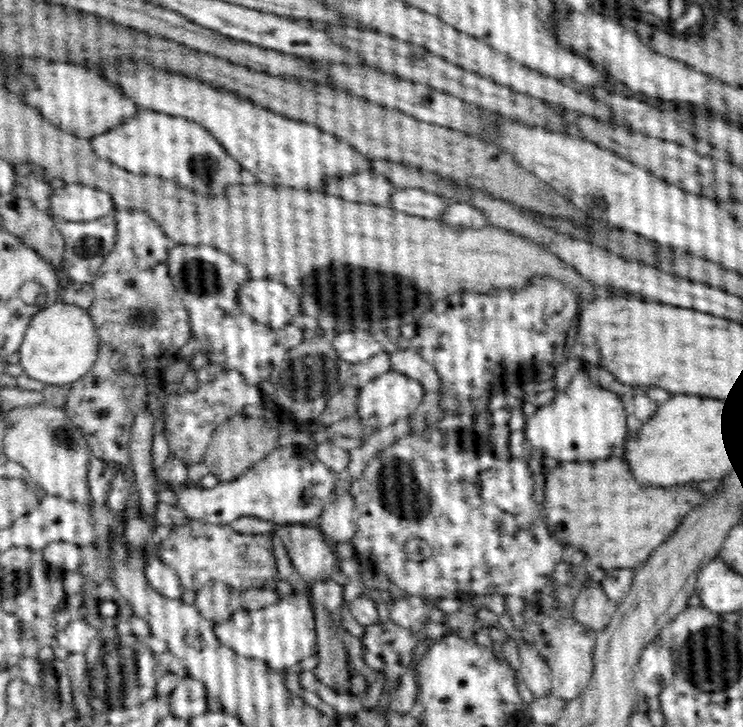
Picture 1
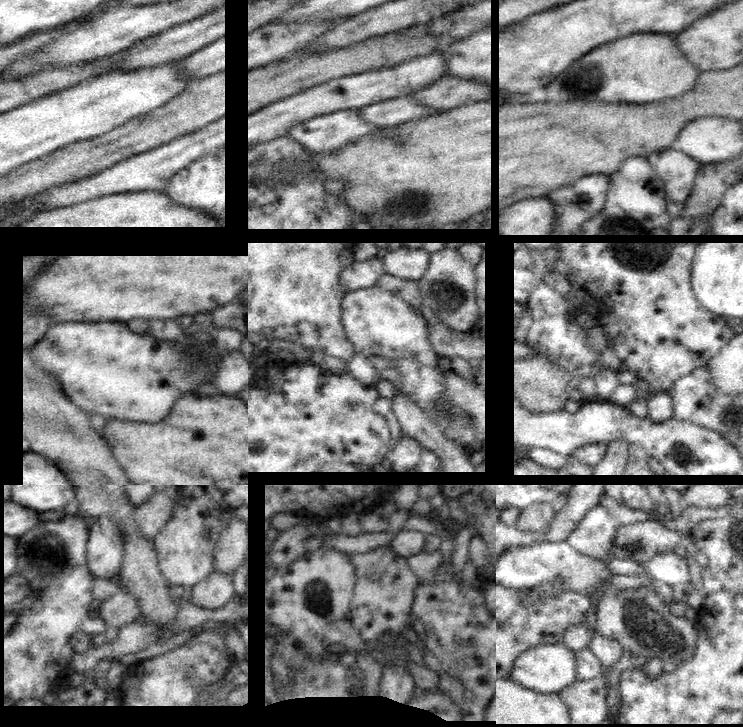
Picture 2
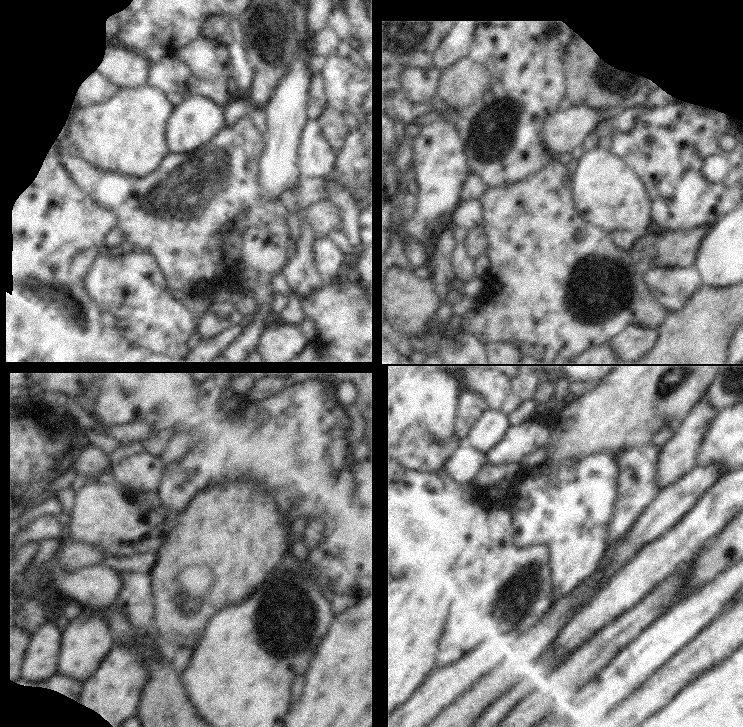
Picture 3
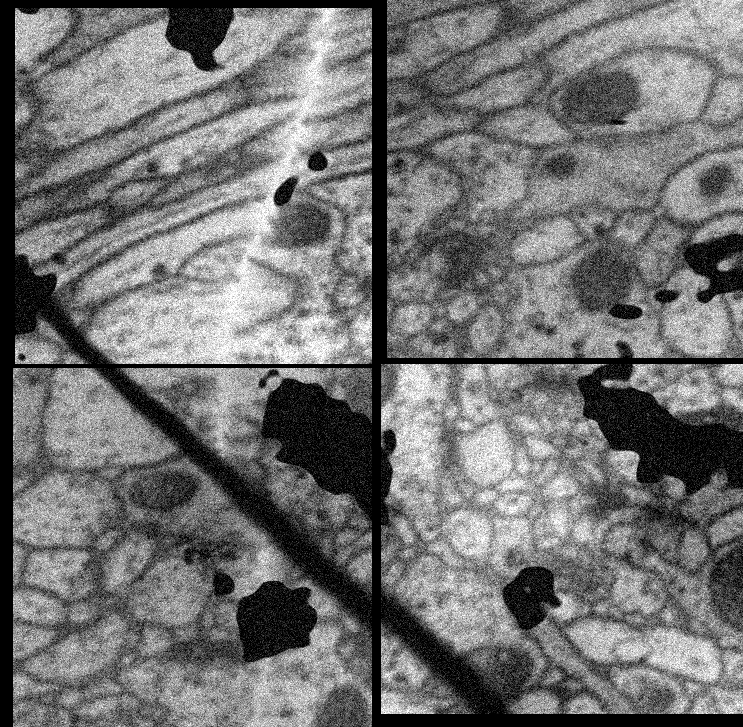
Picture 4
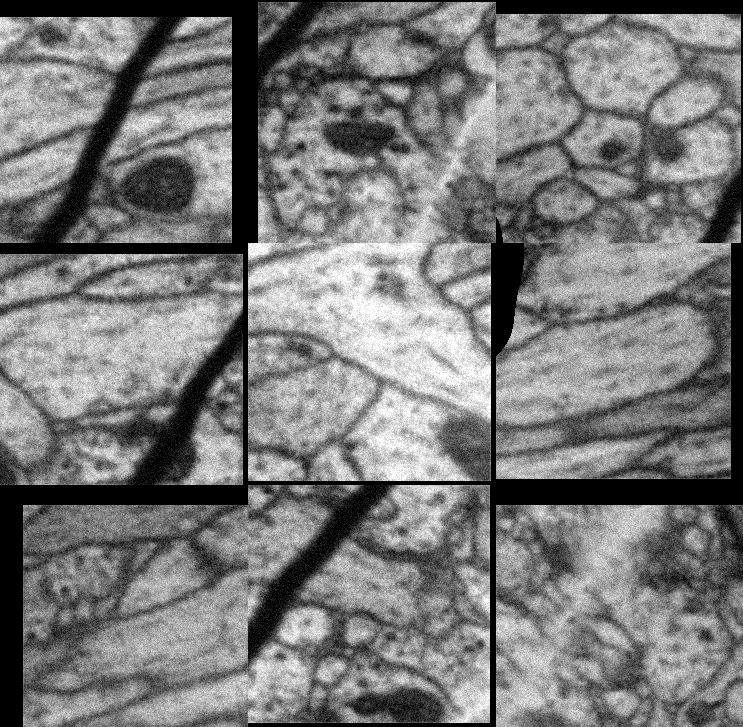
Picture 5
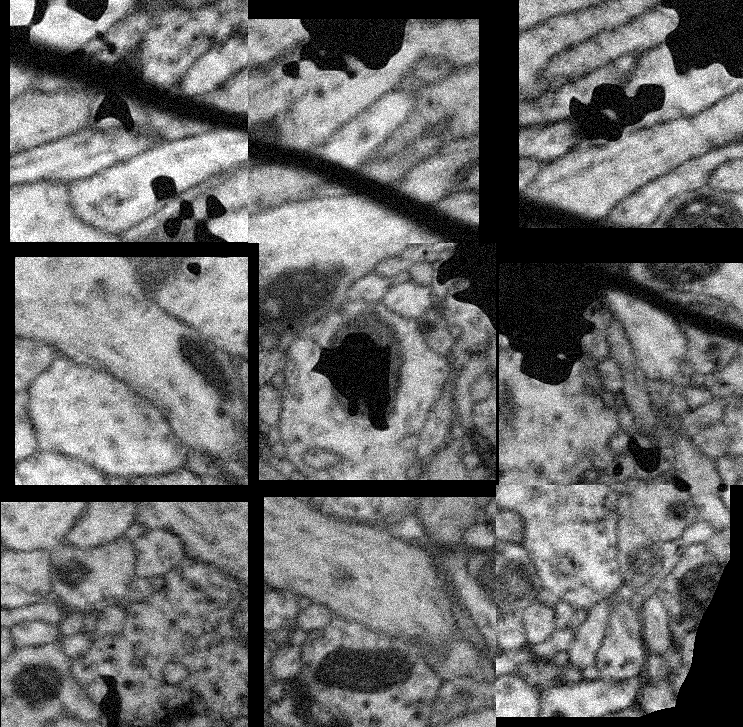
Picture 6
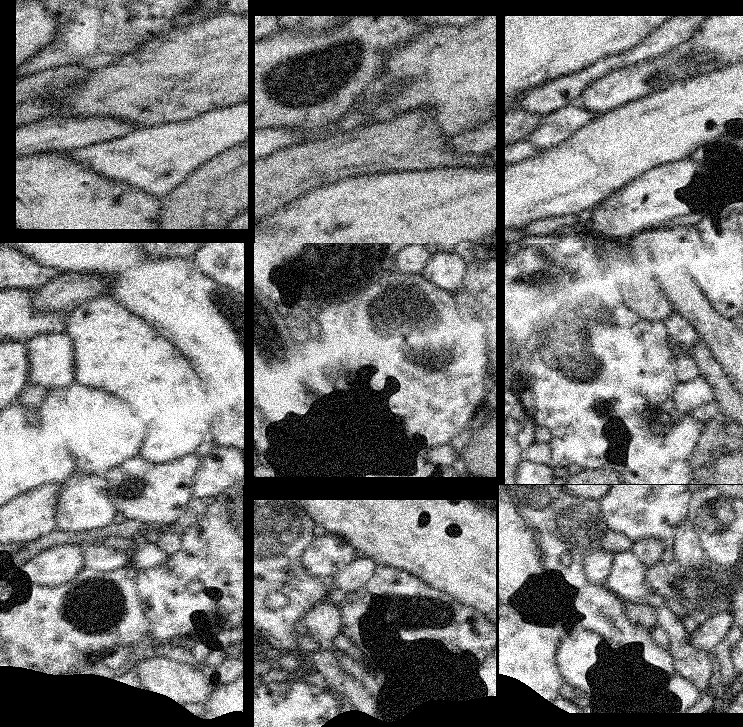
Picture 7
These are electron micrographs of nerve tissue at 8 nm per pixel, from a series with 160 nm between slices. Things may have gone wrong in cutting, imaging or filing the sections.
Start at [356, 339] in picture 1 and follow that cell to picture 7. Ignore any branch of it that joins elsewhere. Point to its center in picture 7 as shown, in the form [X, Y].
[447, 270]

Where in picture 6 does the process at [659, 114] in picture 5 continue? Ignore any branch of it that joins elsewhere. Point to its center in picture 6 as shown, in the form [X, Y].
[107, 515]

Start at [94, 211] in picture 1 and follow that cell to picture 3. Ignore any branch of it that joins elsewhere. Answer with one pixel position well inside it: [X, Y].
[735, 245]

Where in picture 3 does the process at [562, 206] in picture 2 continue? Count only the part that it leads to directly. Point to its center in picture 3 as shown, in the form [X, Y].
[633, 342]

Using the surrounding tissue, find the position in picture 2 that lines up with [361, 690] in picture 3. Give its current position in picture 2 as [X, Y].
[170, 262]

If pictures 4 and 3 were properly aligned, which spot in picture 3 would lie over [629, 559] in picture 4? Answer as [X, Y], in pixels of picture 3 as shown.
[366, 103]

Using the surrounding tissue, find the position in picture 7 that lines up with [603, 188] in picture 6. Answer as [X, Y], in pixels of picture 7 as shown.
[643, 139]

